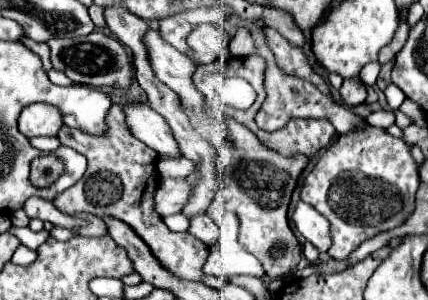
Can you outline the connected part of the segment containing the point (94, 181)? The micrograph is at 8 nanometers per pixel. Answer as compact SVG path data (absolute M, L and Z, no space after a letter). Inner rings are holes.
M112 105L108 113L108 133L104 137L92 137L92 135L80 135L80 131L62 127L58 131L58 139L62 145L76 149L88 159L88 169L84 177L70 189L62 191L62 195L56 195L52 199L54 207L62 213L78 213L88 211L96 217L114 217L130 225L138 237L144 239L144 243L152 249L154 257L160 259L160 263L172 271L174 275L190 281L202 279L202 265L208 257L208 247L192 237L190 233L174 233L170 231L162 217L154 209L154 191L160 183L160 173L156 171L158 153L140 143L130 135L130 131L124 125L124 115L120 105Z

